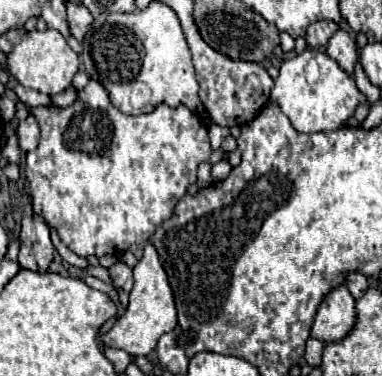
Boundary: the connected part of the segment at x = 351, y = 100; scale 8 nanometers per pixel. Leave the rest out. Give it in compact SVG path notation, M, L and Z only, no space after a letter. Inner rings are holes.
M306 48L296 58L282 62L280 74L274 80L270 98L290 118L292 126L298 132L338 130L348 122L348 118L354 116L354 112L360 104L366 104L366 96L356 88L354 76L344 72L338 66L338 62L334 62L334 58L330 58L326 52L322 52L322 50L318 52L314 48ZM312 58L316 58L316 62L318 62L318 78L316 80L308 78L308 64Z

